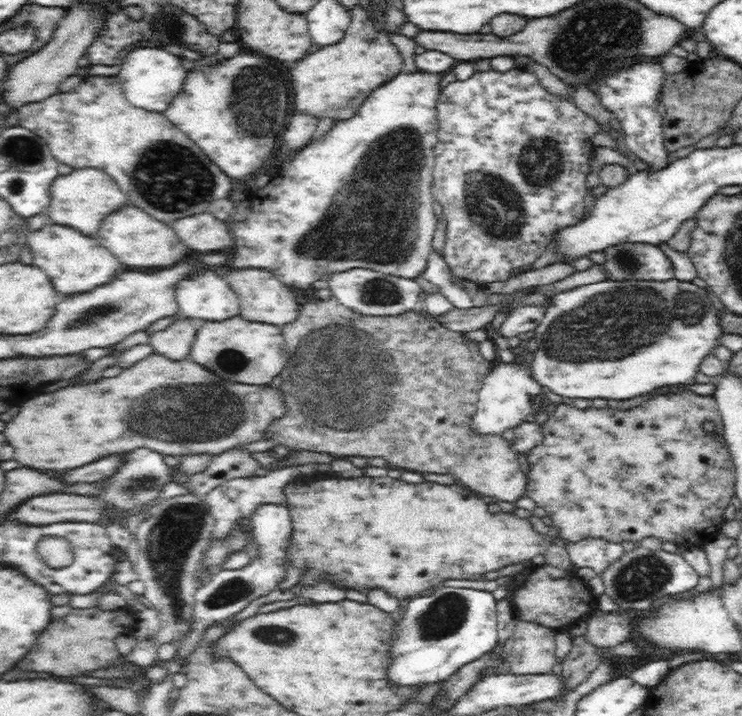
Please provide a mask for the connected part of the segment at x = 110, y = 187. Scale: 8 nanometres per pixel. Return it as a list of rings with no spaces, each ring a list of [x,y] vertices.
[[[94,168],[74,170],[72,174],[58,176],[50,183],[48,192],[50,204],[45,208],[44,214],[50,218],[50,222],[58,224],[58,226],[74,228],[82,234],[98,232],[100,222],[114,208],[120,208],[122,204],[128,204],[126,196],[122,196],[122,192],[114,184],[114,180],[110,180],[110,176],[106,176],[104,172],[98,172]]]

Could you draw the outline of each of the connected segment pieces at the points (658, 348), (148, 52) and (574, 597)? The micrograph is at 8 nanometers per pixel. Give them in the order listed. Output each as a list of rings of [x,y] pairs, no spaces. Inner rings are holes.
[[[676,278],[608,279],[558,293],[551,298],[533,330],[538,349],[531,352],[530,378],[538,386],[551,390],[552,394],[562,396],[566,403],[572,400],[628,400],[656,388],[689,383],[699,371],[704,356],[710,354],[712,347],[720,345],[717,340],[722,332],[719,332],[715,319],[716,306],[707,288]]]
[[[136,48],[122,60],[116,78],[119,79],[122,90],[132,106],[144,108],[148,112],[164,112],[184,90],[184,84],[188,80],[188,70],[184,68],[180,57],[166,50]]]
[[[537,564],[536,571],[528,576],[528,579],[524,580],[520,586],[516,587],[512,597],[520,619],[535,621],[539,625],[554,630],[572,624],[575,619],[581,620],[586,612],[596,608],[596,597],[592,596],[580,578],[576,576],[574,580],[552,579],[539,564]]]

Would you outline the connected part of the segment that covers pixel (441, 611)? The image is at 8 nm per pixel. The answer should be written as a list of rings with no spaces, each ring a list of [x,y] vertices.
[[[439,587],[430,596],[414,596],[389,634],[386,687],[419,690],[451,680],[462,668],[489,653],[500,637],[496,627],[496,599],[491,592]]]

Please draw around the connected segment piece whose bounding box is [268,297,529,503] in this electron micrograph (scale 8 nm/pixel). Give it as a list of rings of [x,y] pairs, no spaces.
[[[334,297],[328,300],[312,299],[311,302],[306,302],[298,310],[296,320],[284,324],[281,330],[286,339],[286,346],[288,346],[289,362],[288,366],[284,368],[284,373],[281,374],[282,383],[279,387],[284,391],[284,398],[291,409],[291,414],[287,417],[288,421],[282,421],[278,426],[275,424],[270,430],[268,439],[271,438],[275,442],[274,445],[280,443],[296,451],[313,450],[338,456],[376,456],[378,460],[382,460],[382,464],[386,464],[386,469],[398,469],[401,473],[451,473],[457,482],[471,488],[479,496],[496,498],[496,500],[502,500],[502,502],[520,502],[526,496],[529,479],[517,460],[510,438],[504,436],[502,438],[472,439],[472,436],[468,434],[468,421],[476,411],[482,386],[486,382],[486,378],[490,376],[490,371],[494,368],[495,362],[484,359],[479,354],[478,347],[464,342],[458,332],[433,318],[429,318],[419,309],[403,312],[398,316],[364,316],[346,308]]]

